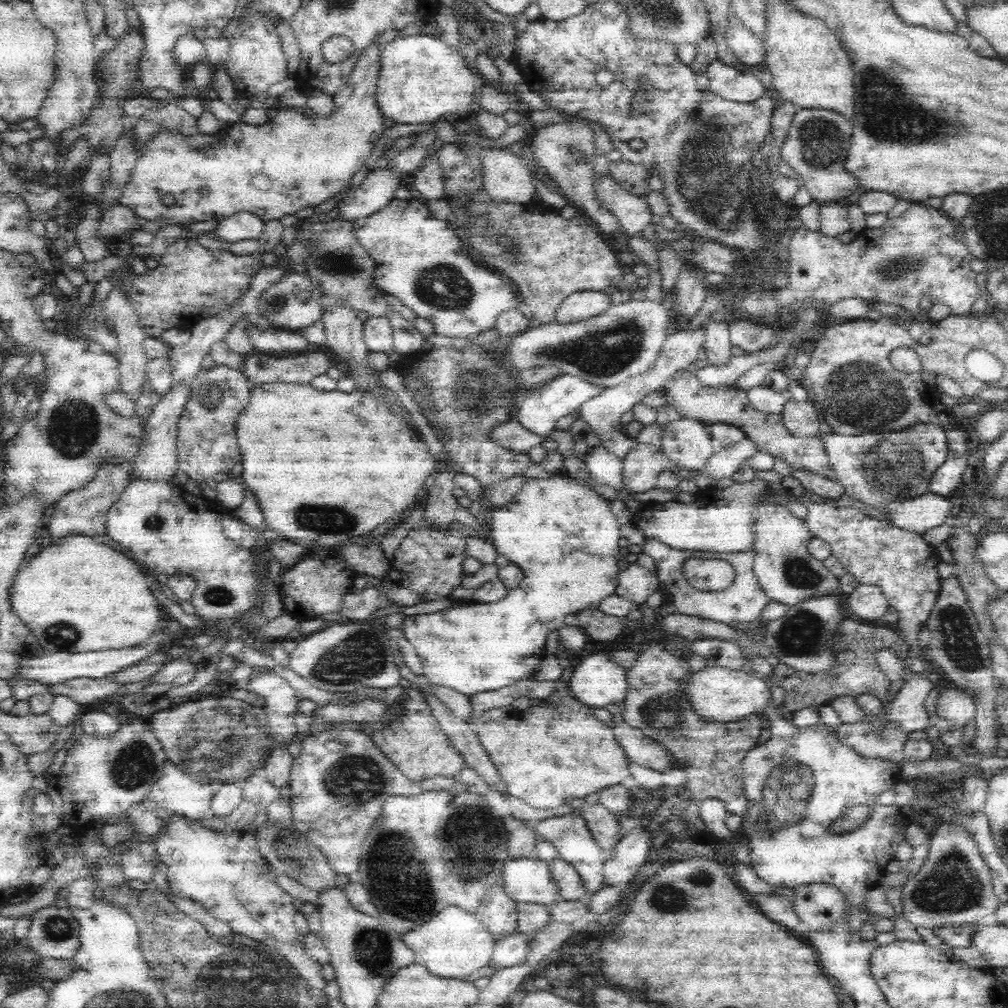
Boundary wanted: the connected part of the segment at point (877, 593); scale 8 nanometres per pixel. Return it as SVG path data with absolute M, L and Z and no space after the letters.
M862 583L848 596L846 604L852 614L864 621L878 621L889 608L889 603L878 586Z

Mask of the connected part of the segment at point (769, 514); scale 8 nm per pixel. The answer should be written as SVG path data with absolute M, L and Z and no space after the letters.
M762 496L756 502L756 522L754 522L754 562L758 585L771 602L796 607L800 602L808 601L821 595L841 592L839 580L828 571L822 561L816 560L807 549L807 544L814 538L805 520L794 516L787 508Z

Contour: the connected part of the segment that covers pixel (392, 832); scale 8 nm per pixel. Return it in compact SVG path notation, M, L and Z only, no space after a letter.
M458 785L450 790L423 791L415 797L389 796L380 818L363 842L356 876L370 892L372 902L380 912L379 918L396 934L404 934L420 923L428 922L430 914L434 916L446 906L458 906L475 914L487 890L500 884L504 865L509 859L507 832L500 820L494 820L485 798Z

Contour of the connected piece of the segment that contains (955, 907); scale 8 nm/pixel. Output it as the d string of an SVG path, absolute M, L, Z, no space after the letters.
M946 823L928 838L928 850L921 868L902 886L902 915L913 927L927 928L975 924L994 914L1000 904L992 888L986 861L978 851L976 839L962 823Z

